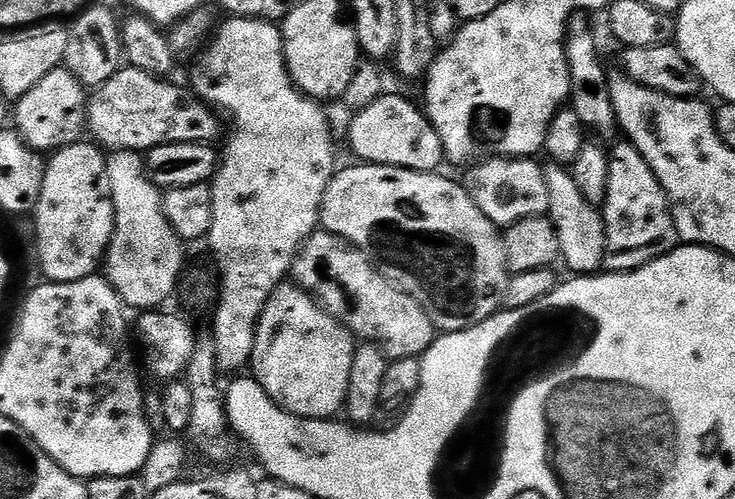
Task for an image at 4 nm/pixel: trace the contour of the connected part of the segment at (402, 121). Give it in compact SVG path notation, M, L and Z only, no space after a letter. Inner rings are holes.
M385 94L378 98L378 102L370 102L366 110L355 113L351 117L352 125L348 128L348 144L356 155L355 159L366 164L394 166L415 172L437 171L441 167L439 164L445 163L446 160L442 138L438 136L438 130L434 130L434 126L428 120L427 111L417 101L416 104L404 96Z

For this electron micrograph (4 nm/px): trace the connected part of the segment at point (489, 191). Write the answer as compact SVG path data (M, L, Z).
M493 156L487 160L473 163L465 171L469 172L462 177L462 183L470 194L474 206L478 206L478 210L482 210L482 214L486 214L486 218L490 218L490 222L494 222L497 228L506 230L514 222L522 222L526 218L534 218L535 216L548 216L549 190L544 177L546 168L538 161L539 159L536 158Z

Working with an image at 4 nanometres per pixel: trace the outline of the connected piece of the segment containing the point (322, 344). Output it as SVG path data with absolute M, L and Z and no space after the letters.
M285 282L274 290L256 324L250 372L262 386L262 390L266 390L266 394L270 394L272 401L284 411L311 420L327 420L343 409L346 386L350 386L350 365L354 363L357 347L352 333L340 321L335 320L315 297L309 296L304 289L297 288L295 283Z

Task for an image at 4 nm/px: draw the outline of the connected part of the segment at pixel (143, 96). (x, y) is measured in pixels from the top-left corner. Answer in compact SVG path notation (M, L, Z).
M121 67L114 78L91 93L86 125L90 136L92 132L91 139L108 150L141 154L147 153L149 148L174 142L212 144L216 139L219 141L221 117L191 87L184 85L183 88L170 81L152 76L146 70Z

